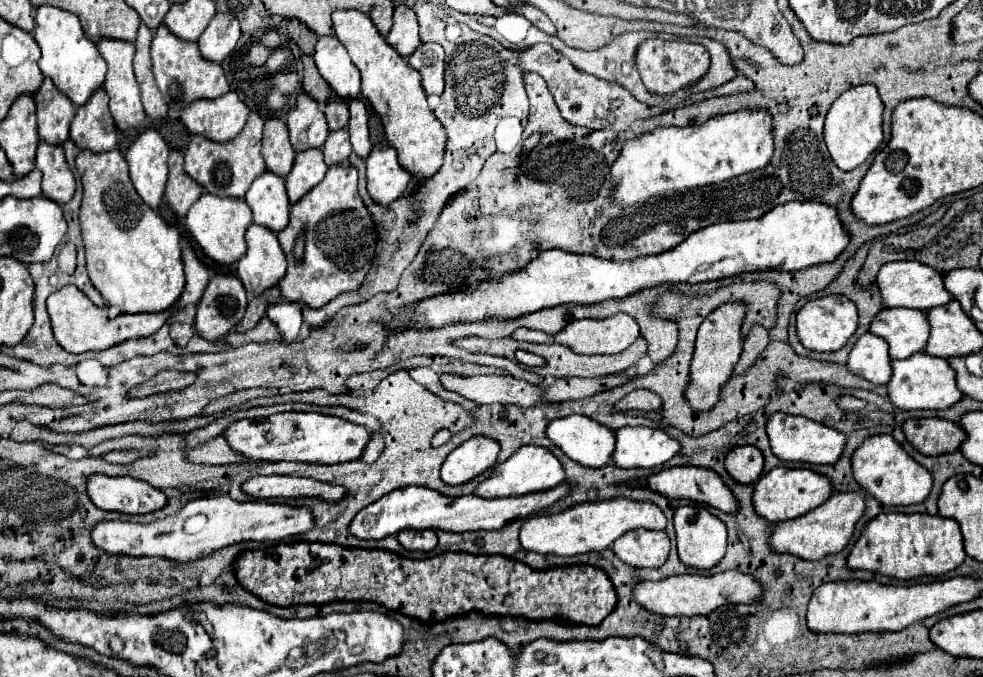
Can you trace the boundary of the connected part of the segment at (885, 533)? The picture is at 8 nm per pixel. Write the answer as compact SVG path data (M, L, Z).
M883 513L863 529L847 559L847 565L851 569L879 571L887 577L909 581L923 575L945 575L957 569L965 557L963 535L955 519L927 513Z

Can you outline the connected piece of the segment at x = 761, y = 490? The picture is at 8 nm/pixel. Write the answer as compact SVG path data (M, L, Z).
M775 467L765 473L753 487L753 507L755 513L771 523L795 519L805 515L807 511L819 507L831 495L831 483L827 477L811 471L811 469L789 469L789 467Z

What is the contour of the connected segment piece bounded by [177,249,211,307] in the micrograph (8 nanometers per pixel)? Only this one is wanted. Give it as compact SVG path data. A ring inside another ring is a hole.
M183 249L183 261L185 261L185 277L187 277L187 285L185 291L181 295L181 299L177 301L177 305L185 307L185 305L197 305L209 285L209 271L199 263L199 259L195 257L195 253L191 249Z

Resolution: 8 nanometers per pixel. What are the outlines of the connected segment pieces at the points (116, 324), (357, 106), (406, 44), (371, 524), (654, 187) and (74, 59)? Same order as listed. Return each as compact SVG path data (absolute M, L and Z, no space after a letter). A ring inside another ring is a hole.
M65 285L63 289L55 291L47 299L47 311L53 323L53 333L59 345L69 353L85 353L85 351L101 351L109 349L113 345L119 345L129 339L149 337L157 333L165 321L171 317L173 309L167 309L163 313L139 313L139 315L117 315L115 319L109 319L109 313L105 309L95 309L91 299L83 295L75 285Z
M353 99L353 101L349 101L349 111L351 111L351 119L349 119L347 129L351 133L353 153L359 155L361 159L365 159L373 147L371 139L369 139L369 127L367 127L367 109L361 99Z
M397 5L395 15L393 15L393 27L387 35L387 43L401 55L409 57L419 45L419 25L417 25L417 15L405 7Z
M565 481L547 491L535 491L535 495L519 495L515 499L507 499L507 497L483 499L477 495L447 497L435 489L407 485L383 495L379 501L361 509L351 521L349 531L357 539L383 539L389 535L397 535L405 529L417 529L417 531L443 529L443 531L453 531L453 533L465 533L465 531L477 531L477 529L501 529L515 519L525 519L533 513L539 513L551 507L555 501L569 495L569 491L571 491L571 485Z
M737 111L717 115L695 127L659 127L627 141L613 165L613 201L619 205L643 203L649 197L721 183L761 169L773 155L771 117L767 111Z
M39 7L35 9L35 29L33 37L41 47L41 59L39 69L45 77L49 77L59 91L63 91L73 105L81 107L87 103L87 99L105 83L107 75L107 63L101 59L101 53L97 51L97 45L87 39L79 19L75 15L57 9L57 7Z

